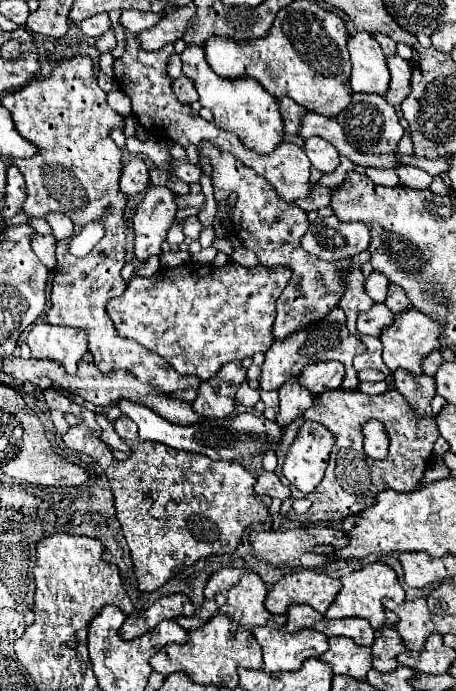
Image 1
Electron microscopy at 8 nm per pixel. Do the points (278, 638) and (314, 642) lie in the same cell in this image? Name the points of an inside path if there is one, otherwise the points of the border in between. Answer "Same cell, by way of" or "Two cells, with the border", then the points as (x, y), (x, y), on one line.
Same cell, by way of (283, 648)

